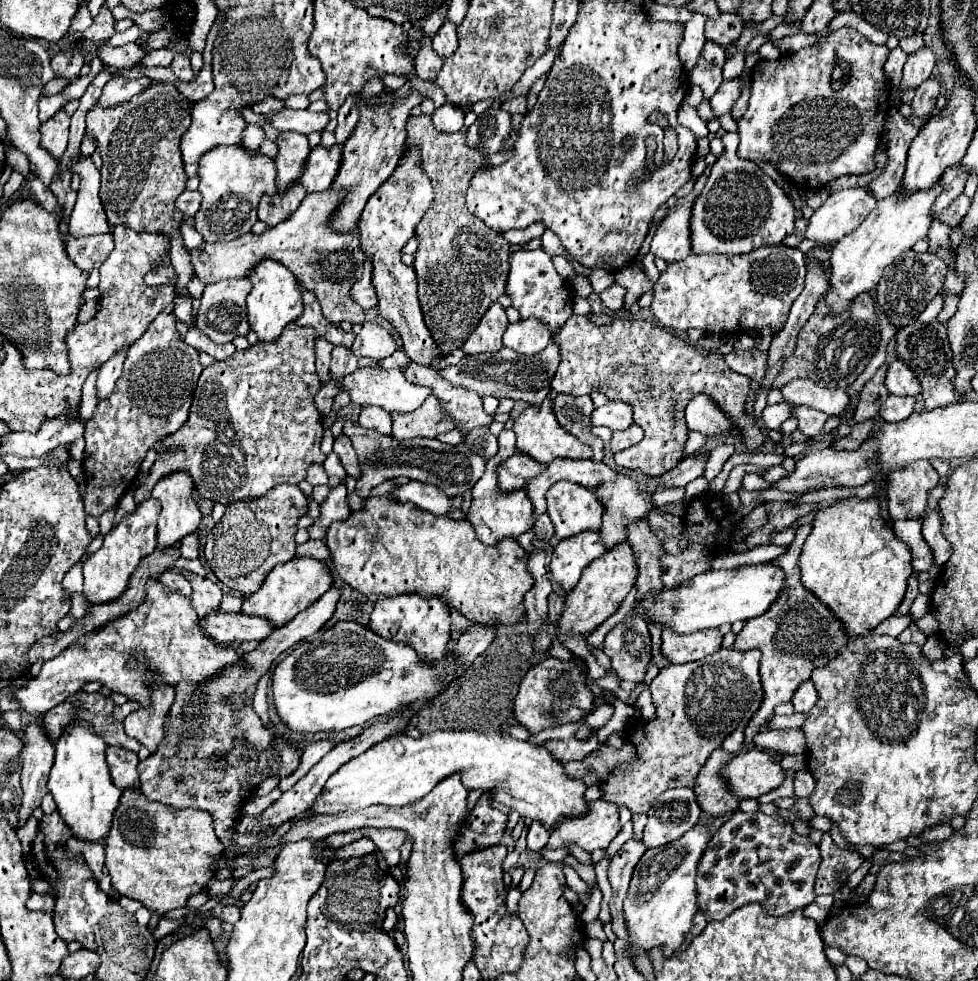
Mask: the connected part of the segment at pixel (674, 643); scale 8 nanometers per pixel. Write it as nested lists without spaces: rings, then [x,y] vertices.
[[[668,628],[662,632],[662,652],[672,664],[686,664],[702,660],[704,656],[718,652],[722,646],[720,630],[698,630],[696,634],[676,634]]]

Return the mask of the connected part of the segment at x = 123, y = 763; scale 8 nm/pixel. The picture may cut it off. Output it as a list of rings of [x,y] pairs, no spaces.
[[[108,746],[106,748],[106,760],[108,760],[108,766],[110,766],[112,782],[120,790],[138,790],[140,788],[138,770],[136,770],[138,756],[134,752]]]

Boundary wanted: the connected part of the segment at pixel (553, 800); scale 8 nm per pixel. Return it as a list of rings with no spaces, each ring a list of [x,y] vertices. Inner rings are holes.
[[[436,730],[422,734],[418,740],[406,734],[392,736],[336,770],[312,810],[336,814],[372,804],[406,806],[424,798],[438,782],[452,774],[460,774],[466,790],[480,788],[490,792],[494,800],[514,808],[522,818],[528,816],[540,822],[546,830],[554,830],[558,822],[588,812],[588,802],[584,800],[586,784],[580,778],[570,778],[564,772],[564,764],[554,760],[546,748],[502,736],[500,732],[480,734],[474,730]]]

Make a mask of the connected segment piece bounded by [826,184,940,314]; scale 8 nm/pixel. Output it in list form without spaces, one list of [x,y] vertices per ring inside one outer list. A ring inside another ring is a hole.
[[[940,184],[932,186],[932,190],[918,190],[916,194],[904,194],[904,190],[898,190],[892,196],[878,200],[878,206],[868,214],[868,218],[832,248],[832,278],[826,304],[834,314],[846,312],[858,294],[872,290],[884,268],[926,236],[932,222],[936,194],[940,194]]]

